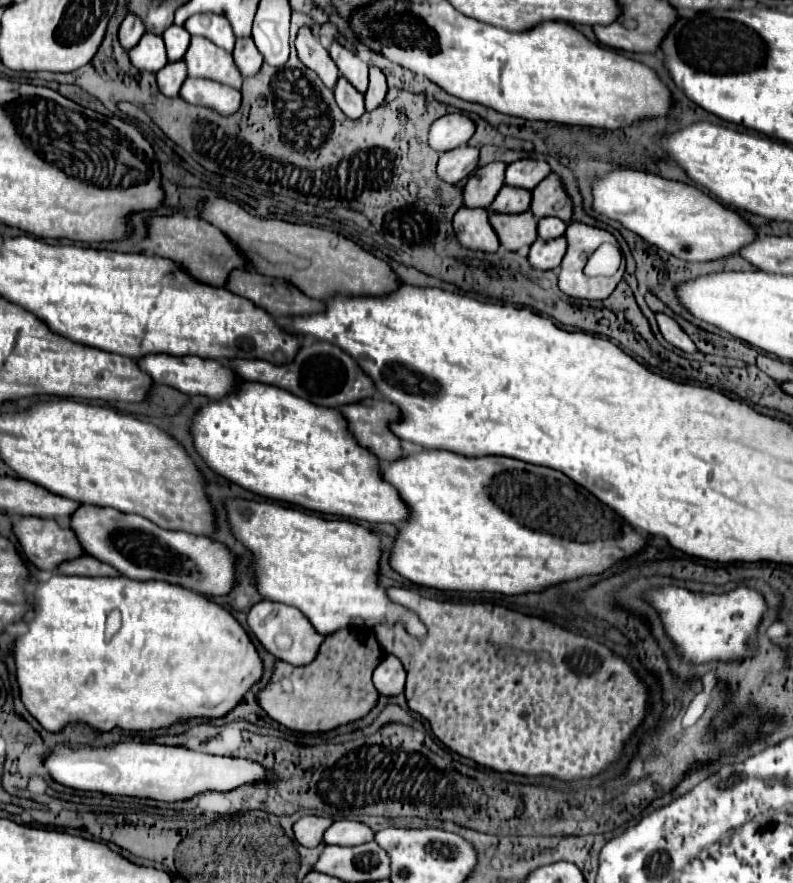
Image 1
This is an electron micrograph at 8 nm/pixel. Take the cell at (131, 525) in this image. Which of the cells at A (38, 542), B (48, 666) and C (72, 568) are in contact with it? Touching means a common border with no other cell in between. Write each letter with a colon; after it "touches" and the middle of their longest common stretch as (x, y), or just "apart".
A: touches (77, 537)
B: touches (170, 583)
C: touches (104, 562)

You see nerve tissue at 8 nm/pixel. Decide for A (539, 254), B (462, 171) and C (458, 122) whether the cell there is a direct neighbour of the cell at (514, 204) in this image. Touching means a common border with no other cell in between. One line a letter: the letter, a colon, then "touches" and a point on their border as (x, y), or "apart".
A: apart
B: apart
C: apart

